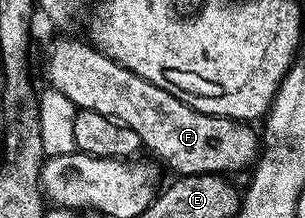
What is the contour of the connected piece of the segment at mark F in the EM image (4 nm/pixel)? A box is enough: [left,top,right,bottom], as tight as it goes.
[44,39,262,176]

